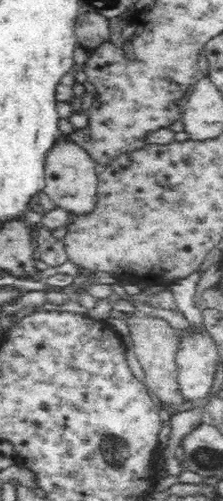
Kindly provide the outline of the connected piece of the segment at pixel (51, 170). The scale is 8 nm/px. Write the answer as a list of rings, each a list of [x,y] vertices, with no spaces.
[[[62,136],[52,146],[45,160],[44,191],[56,206],[68,210],[71,215],[90,213],[96,205],[98,169],[99,166],[86,149],[67,139],[67,136]]]

